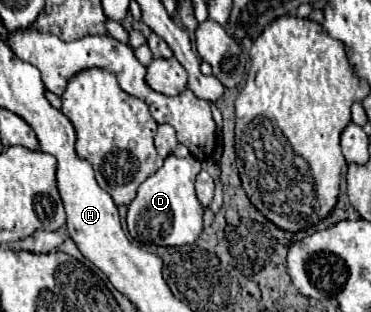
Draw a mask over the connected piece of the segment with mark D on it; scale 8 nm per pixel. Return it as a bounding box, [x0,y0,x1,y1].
[127,155,203,245]

